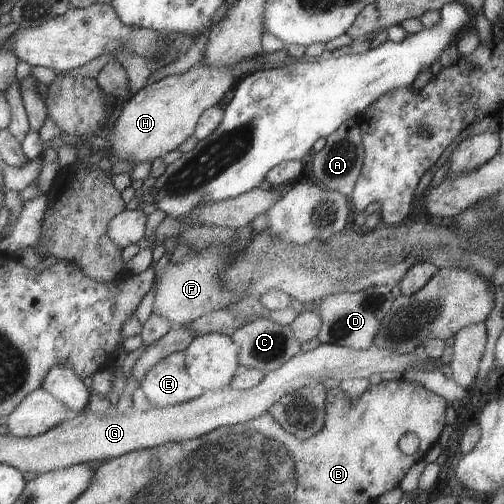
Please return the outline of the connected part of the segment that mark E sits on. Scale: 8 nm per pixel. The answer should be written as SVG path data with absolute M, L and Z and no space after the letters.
M185 351L164 357L154 365L140 382L148 403L158 408L179 405L199 397L204 388L188 374Z

